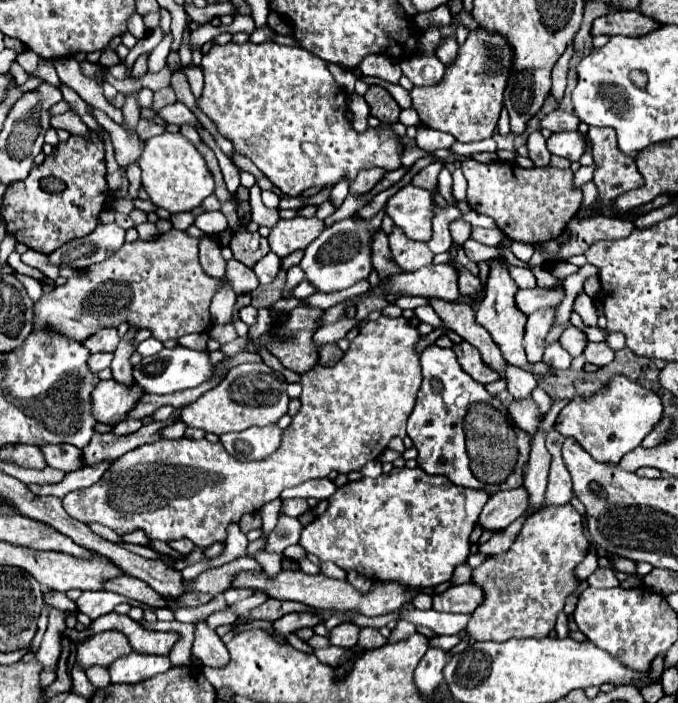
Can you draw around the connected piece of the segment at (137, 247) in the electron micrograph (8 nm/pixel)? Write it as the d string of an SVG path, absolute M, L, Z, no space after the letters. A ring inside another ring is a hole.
M169 230L153 240L135 240L131 244L123 244L113 256L85 270L81 278L69 278L67 284L53 288L43 294L35 302L35 324L33 330L39 328L55 328L63 332L63 336L71 336L71 340L87 340L99 332L99 328L117 328L121 322L151 330L153 338L167 342L169 338L181 338L191 332L205 332L211 326L209 304L217 290L223 286L223 280L213 280L207 276L199 264L197 256L197 238L191 238L187 232Z

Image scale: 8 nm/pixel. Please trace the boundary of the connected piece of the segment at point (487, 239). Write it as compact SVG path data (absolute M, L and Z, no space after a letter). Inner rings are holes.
M495 226L495 228L473 228L471 230L471 238L477 240L477 242L481 242L481 244L485 244L485 246L499 246L505 236Z

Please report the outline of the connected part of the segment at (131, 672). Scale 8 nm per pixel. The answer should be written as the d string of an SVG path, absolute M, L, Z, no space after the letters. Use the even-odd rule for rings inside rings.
M133 650L131 654L117 658L109 666L109 674L111 674L111 682L115 682L115 684L135 684L135 682L153 678L157 674L163 674L169 668L171 668L169 656L139 654Z

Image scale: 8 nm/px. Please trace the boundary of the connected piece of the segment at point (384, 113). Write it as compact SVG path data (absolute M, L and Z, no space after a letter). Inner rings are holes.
M369 86L367 94L365 94L365 100L371 108L371 116L379 118L383 124L393 124L399 120L399 104L393 100L393 96L383 88L383 86Z

